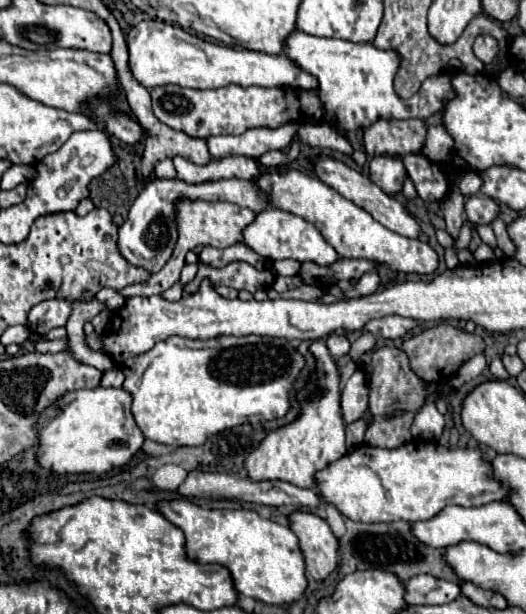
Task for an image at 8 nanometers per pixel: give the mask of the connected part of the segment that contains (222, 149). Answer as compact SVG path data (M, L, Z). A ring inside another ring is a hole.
M290 121L280 127L254 127L244 131L242 135L218 135L208 137L208 149L212 157L226 155L246 155L258 159L262 153L270 149L284 149L296 135L300 123Z

